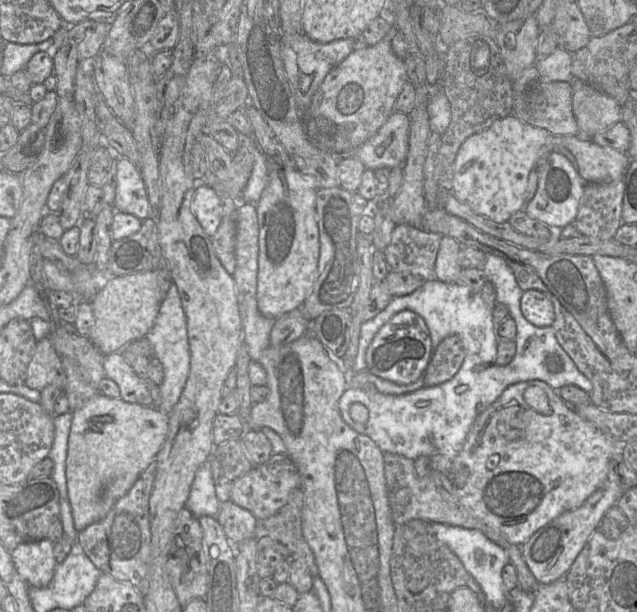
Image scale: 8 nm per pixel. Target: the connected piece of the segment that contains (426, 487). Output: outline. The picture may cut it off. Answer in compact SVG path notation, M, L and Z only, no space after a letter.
M383 452L383 457L388 500L392 519L396 525L406 523L412 519L421 519L430 523L442 523L466 529L480 530L489 539L506 550L510 563L516 568L518 586L528 593L534 593L535 596L540 583L528 568L521 546L509 543L499 532L470 514L459 502L455 487L447 476L448 473L432 470L428 476L419 477L415 470L415 460L390 452Z

